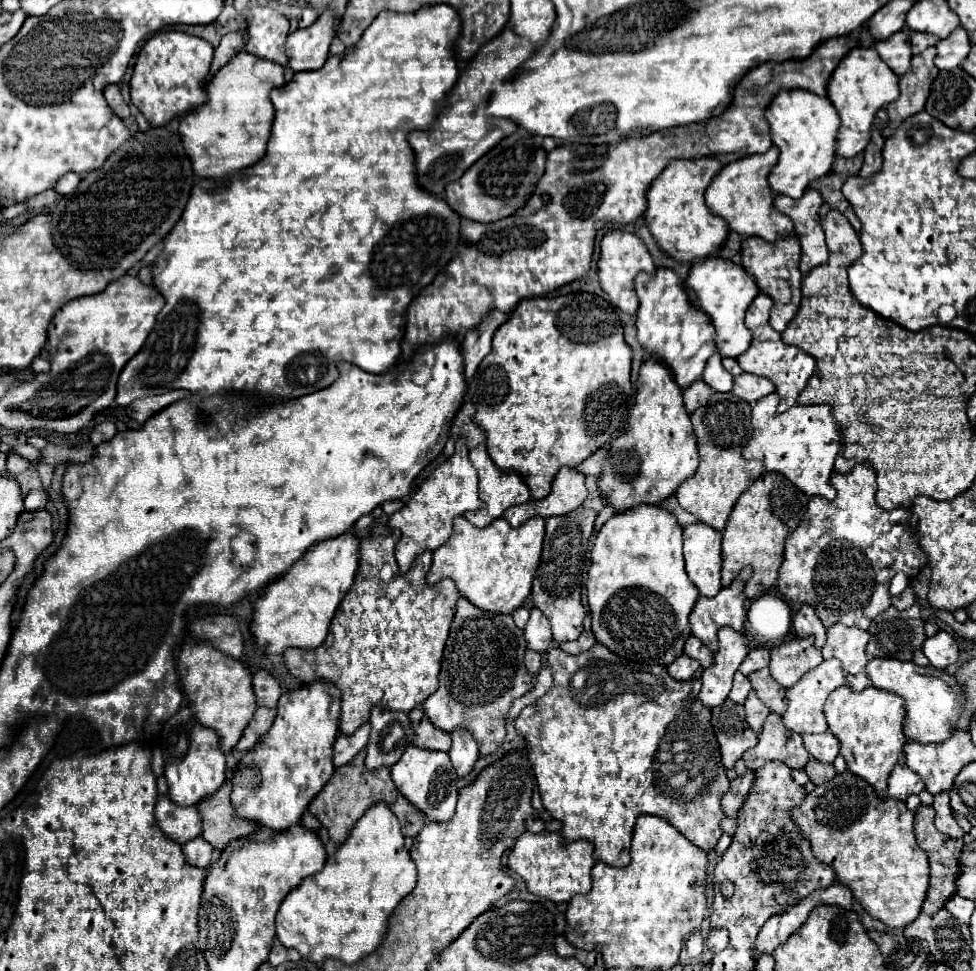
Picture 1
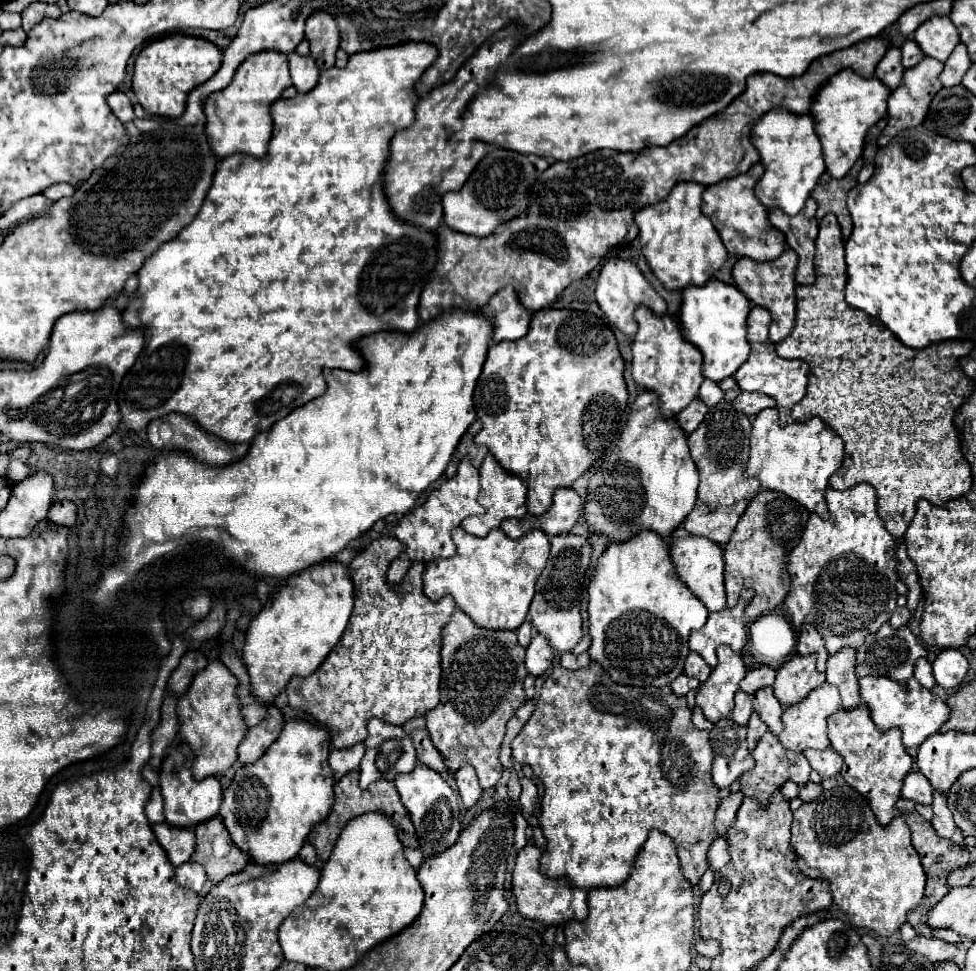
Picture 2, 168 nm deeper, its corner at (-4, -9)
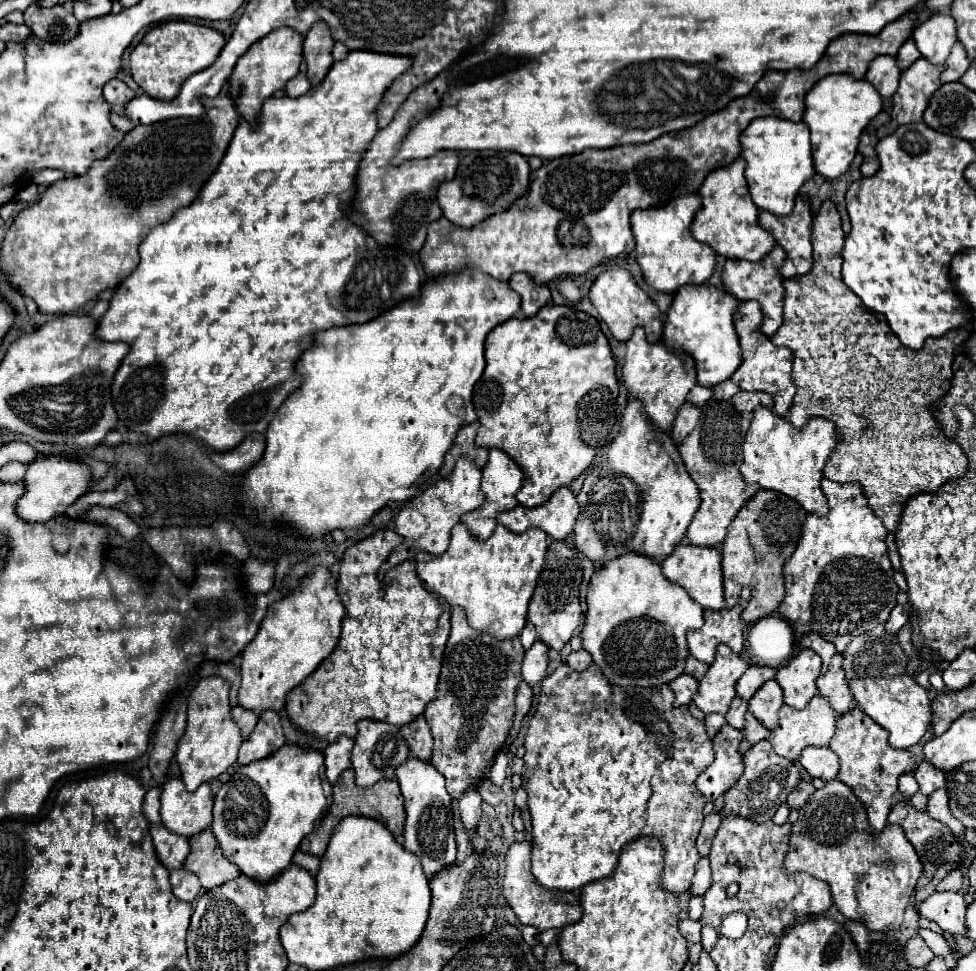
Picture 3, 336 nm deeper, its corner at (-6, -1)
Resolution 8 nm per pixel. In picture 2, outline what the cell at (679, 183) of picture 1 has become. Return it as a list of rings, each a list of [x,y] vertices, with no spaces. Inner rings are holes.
[[[678,183],[662,203],[644,207],[634,215],[640,229],[640,249],[656,279],[670,291],[708,283],[728,257],[712,221],[700,211],[702,193],[704,187],[698,183]]]

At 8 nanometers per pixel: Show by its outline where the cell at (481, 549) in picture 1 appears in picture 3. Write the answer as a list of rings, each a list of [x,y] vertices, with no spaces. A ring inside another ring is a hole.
[[[458,523],[452,529],[450,545],[442,555],[428,555],[426,551],[416,555],[416,571],[424,589],[442,595],[450,605],[466,609],[470,627],[498,639],[510,639],[526,625],[528,601],[538,583],[548,549],[546,539],[548,535],[540,529],[512,533],[506,527],[496,525],[490,539],[478,541],[464,523]]]

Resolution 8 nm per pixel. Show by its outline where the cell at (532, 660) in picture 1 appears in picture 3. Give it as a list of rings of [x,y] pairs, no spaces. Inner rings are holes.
[[[522,681],[522,683],[518,685],[518,691],[516,691],[516,715],[514,715],[514,725],[512,725],[512,731],[510,731],[508,741],[504,743],[504,749],[508,749],[510,739],[518,735],[520,725],[522,725],[522,719],[524,719],[524,715],[528,715],[530,707],[532,707],[532,697],[534,697],[534,695],[532,695],[532,687]]]

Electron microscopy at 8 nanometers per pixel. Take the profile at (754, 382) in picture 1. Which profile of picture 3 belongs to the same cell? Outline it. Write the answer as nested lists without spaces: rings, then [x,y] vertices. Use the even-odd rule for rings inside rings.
[[[738,391],[734,397],[734,407],[740,413],[752,413],[756,407],[764,405],[764,407],[774,407],[774,399],[768,393],[748,393],[748,391]]]

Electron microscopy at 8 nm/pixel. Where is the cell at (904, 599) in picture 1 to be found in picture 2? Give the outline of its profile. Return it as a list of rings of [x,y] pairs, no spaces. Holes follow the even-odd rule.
[[[896,607],[896,611],[892,613],[892,619],[890,619],[890,627],[902,627],[908,623],[908,619],[910,619],[908,607]]]

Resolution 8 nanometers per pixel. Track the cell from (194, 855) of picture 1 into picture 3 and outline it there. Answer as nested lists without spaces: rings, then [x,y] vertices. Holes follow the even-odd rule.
[[[184,867],[170,871],[170,883],[172,883],[172,893],[182,899],[182,901],[194,901],[198,891],[200,891],[200,881],[190,873],[184,871]]]

